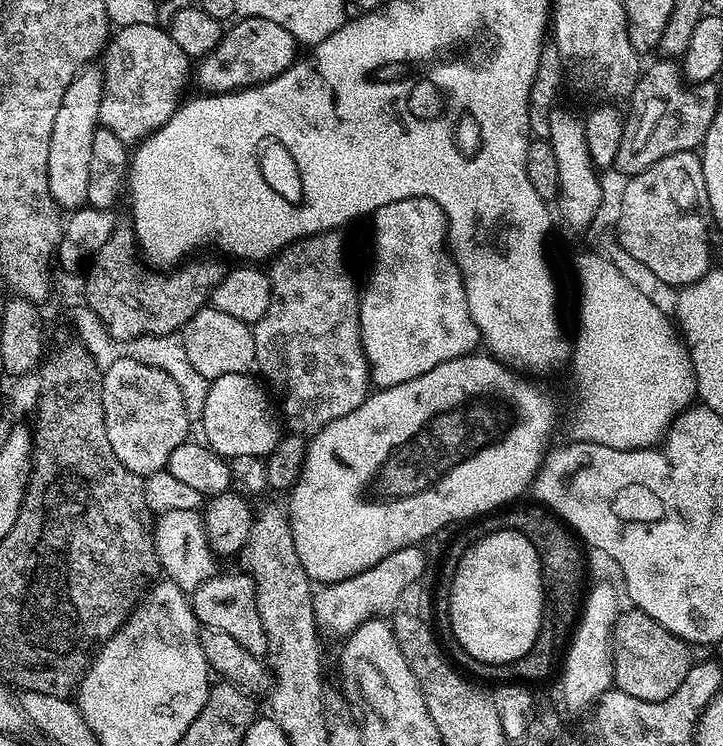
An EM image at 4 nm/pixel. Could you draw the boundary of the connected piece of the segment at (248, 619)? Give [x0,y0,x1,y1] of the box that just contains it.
[191,574,268,658]

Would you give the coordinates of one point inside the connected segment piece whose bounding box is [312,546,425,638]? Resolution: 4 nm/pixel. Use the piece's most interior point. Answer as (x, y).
(340, 608)

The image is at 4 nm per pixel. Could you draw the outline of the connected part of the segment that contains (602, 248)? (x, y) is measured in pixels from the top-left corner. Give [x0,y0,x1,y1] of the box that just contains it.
[584,168,679,316]

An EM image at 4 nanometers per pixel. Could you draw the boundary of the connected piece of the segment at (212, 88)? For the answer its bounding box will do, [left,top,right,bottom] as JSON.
[194,17,298,94]

